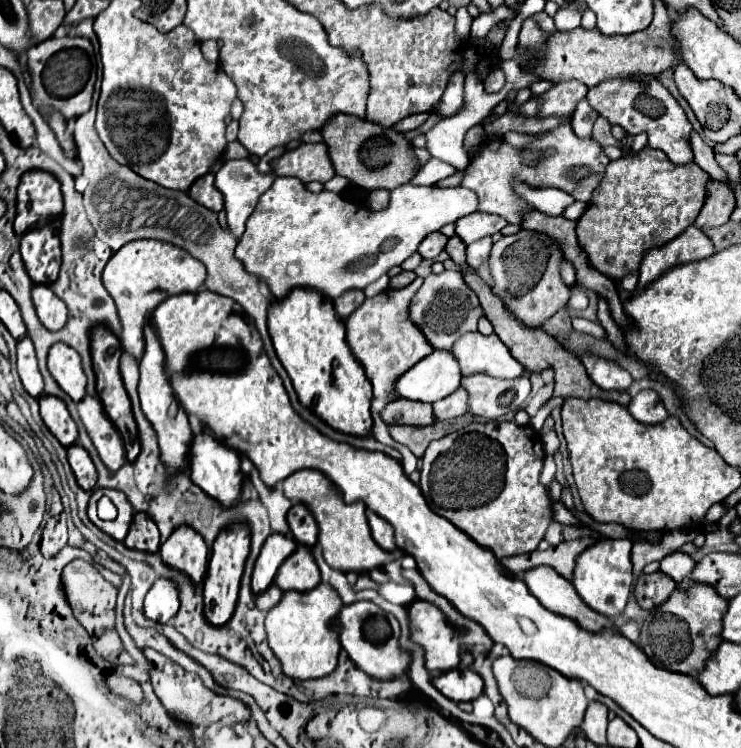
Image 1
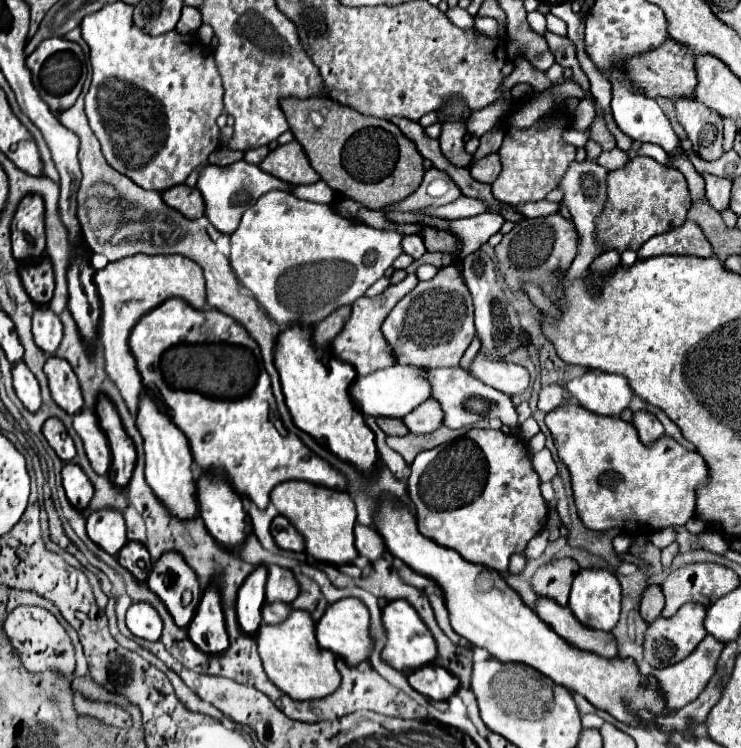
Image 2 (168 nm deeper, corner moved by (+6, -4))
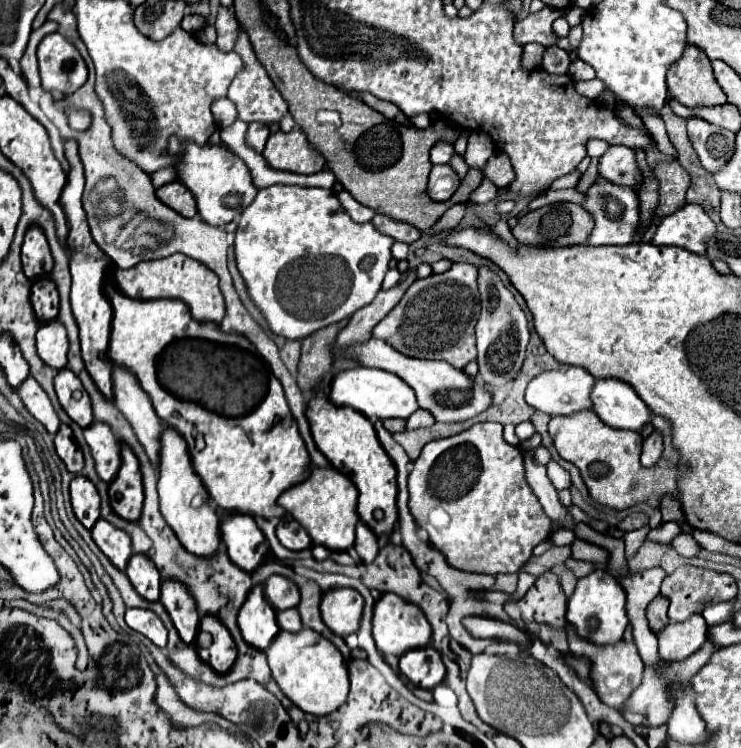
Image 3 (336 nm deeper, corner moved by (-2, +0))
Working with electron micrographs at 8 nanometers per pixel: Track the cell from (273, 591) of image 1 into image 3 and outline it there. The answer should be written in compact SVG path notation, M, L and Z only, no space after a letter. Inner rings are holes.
M288 608L284 612L276 612L276 618L278 618L278 626L282 630L298 632L302 628L302 620L300 620L300 614L298 614L296 608Z

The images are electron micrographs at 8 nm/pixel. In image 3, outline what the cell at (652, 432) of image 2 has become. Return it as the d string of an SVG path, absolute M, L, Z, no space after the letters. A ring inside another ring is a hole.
M654 430L646 440L644 440L644 448L642 448L642 466L652 466L662 454L662 434L658 430Z

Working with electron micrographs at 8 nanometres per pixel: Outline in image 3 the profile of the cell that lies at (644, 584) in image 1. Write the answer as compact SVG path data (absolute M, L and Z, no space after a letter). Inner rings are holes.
M658 594L650 604L648 604L648 608L646 608L646 618L648 618L648 622L650 622L650 628L652 628L652 632L658 632L658 630L662 630L668 622L670 622L670 618L668 618L668 604L670 604L670 600L666 598L666 596L662 596L662 594Z

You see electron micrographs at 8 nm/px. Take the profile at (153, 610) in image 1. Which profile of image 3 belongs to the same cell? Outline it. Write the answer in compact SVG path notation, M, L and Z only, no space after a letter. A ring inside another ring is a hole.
M128 608L126 610L126 624L144 634L146 638L150 638L156 646L164 648L166 640L168 640L168 630L162 624L162 620L152 612L152 610L144 610L144 608Z

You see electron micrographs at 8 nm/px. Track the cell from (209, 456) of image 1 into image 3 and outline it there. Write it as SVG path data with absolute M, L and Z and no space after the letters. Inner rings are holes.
M224 514L220 522L220 538L230 560L248 572L258 568L268 552L268 548L264 548L264 534L248 514Z

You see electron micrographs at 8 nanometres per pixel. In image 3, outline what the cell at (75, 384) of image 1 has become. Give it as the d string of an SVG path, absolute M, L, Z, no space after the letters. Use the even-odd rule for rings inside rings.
M62 368L62 370L58 370L54 384L56 384L58 400L60 400L62 408L66 410L66 414L82 428L90 426L94 420L92 404L90 404L90 396L84 390L78 376L70 368Z

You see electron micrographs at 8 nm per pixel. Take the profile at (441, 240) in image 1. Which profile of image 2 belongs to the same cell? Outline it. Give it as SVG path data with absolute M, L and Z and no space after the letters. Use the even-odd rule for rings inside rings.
M418 234L404 236L404 238L402 238L402 250L404 250L406 254L410 254L414 260L416 260L416 258L420 258L420 256L426 252L424 242L422 242L422 238L420 238Z

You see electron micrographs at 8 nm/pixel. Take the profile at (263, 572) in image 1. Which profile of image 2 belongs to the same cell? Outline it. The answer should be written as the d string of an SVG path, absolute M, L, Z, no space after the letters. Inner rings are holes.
M258 566L242 584L236 602L236 620L244 634L256 636L260 626L260 610L264 606L264 584L266 584L266 566Z

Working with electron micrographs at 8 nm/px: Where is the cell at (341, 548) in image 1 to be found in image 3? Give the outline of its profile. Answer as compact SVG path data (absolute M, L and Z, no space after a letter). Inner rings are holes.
M312 468L308 480L288 488L280 494L278 504L286 508L310 534L314 544L326 546L332 552L344 552L354 546L354 528L360 520L356 506L358 506L358 490L348 476L334 468Z

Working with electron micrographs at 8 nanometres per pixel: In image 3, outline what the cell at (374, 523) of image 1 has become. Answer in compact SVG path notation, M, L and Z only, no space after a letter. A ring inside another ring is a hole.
M360 520L358 526L356 526L356 544L354 544L358 556L362 558L364 564L370 564L378 552L380 552L380 546L378 546L378 536Z

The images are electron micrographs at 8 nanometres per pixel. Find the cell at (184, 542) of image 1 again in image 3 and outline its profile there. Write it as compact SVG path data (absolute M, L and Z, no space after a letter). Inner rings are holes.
M176 578L164 580L160 588L160 602L166 606L180 638L186 644L194 644L194 638L198 634L200 614L198 614L196 600L190 594L188 586Z

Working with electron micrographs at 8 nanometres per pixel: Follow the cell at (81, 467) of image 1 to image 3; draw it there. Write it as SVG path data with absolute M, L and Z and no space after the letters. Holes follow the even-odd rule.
M78 474L72 478L70 496L72 496L72 510L76 518L90 530L94 522L100 518L100 494L96 486L88 482L86 476Z

